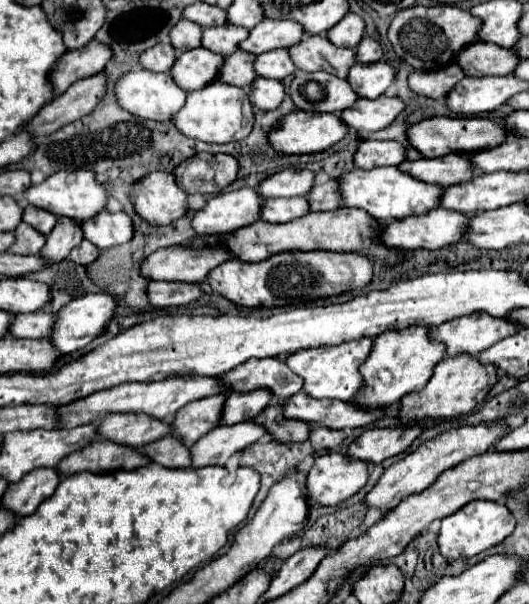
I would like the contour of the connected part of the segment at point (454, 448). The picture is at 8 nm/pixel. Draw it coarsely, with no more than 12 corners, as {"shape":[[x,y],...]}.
{"shape":[[445,431],[391,465],[363,505],[381,513],[425,491],[509,431]]}

